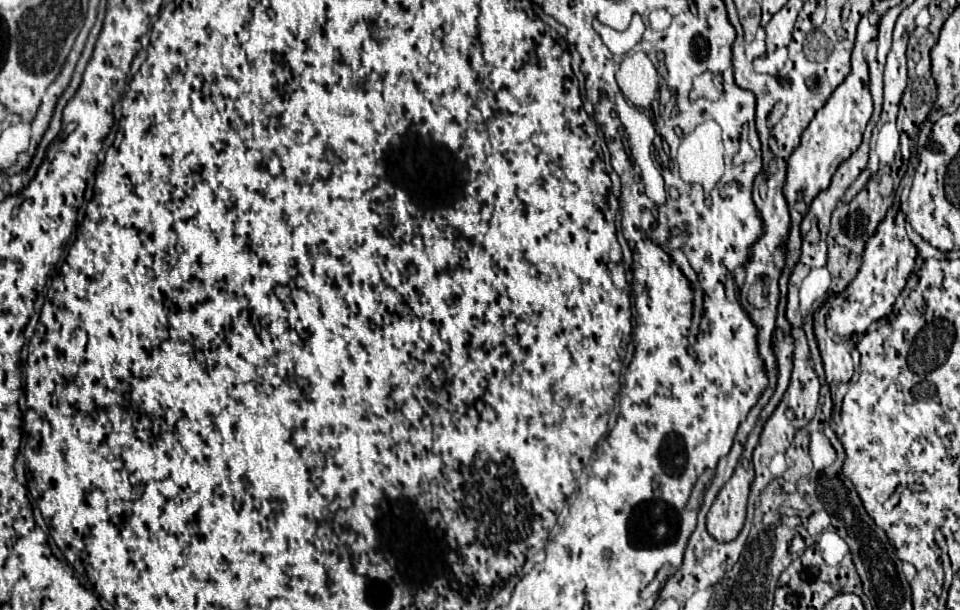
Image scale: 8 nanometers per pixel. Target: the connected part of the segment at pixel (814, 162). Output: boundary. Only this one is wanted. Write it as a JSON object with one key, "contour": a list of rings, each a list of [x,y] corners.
{"contour":[[[857,34],[853,56],[851,56],[851,74],[833,92],[827,104],[815,114],[815,118],[811,120],[811,124],[805,128],[801,136],[801,144],[789,156],[787,180],[783,186],[783,196],[789,206],[793,206],[797,200],[803,200],[809,206],[819,192],[829,188],[831,178],[837,172],[839,164],[847,160],[859,148],[863,130],[873,112],[873,102],[869,94],[869,70],[867,70],[867,62],[863,56],[863,48],[875,36],[877,34]]]}

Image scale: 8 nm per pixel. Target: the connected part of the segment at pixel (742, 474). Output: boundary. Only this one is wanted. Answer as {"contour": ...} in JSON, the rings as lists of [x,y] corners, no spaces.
{"contour":[[[739,462],[733,476],[719,490],[707,514],[707,532],[717,542],[731,542],[739,536],[745,522],[747,496],[753,476],[753,466]]]}

